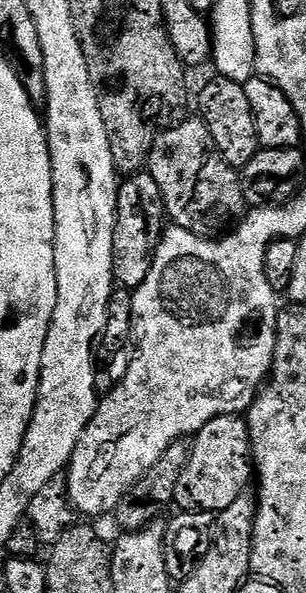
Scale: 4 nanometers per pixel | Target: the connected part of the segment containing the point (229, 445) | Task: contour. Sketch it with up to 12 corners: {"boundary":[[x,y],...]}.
{"boundary":[[242,415],[193,436],[178,511],[228,509],[252,483]]}

